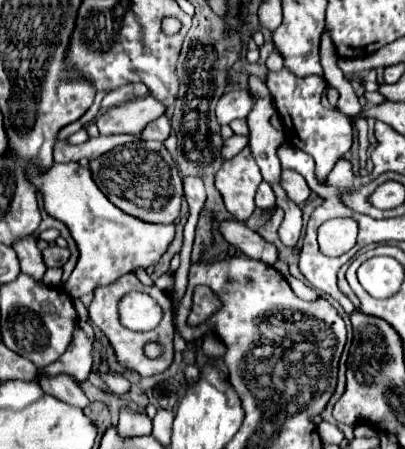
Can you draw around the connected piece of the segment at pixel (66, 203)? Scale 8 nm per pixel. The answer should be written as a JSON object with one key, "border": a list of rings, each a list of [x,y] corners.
{"border":[[[54,162],[52,168],[36,168],[36,164],[28,164],[28,180],[32,180],[42,194],[44,210],[68,226],[70,236],[78,246],[76,268],[64,284],[64,292],[68,292],[70,298],[80,298],[82,294],[94,292],[98,286],[116,282],[128,272],[156,264],[174,238],[174,224],[148,224],[120,212],[100,192],[92,180],[90,168],[84,168],[78,162]]]}

